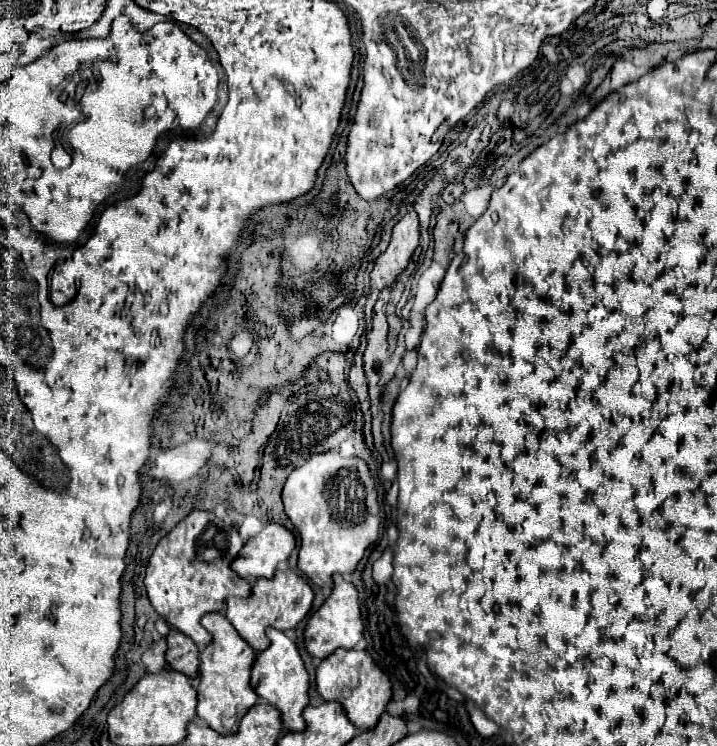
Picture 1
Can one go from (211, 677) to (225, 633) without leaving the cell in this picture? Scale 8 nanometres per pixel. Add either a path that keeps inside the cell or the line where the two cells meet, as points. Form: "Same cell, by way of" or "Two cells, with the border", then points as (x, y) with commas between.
Same cell, by way of (207, 673), (225, 662)

